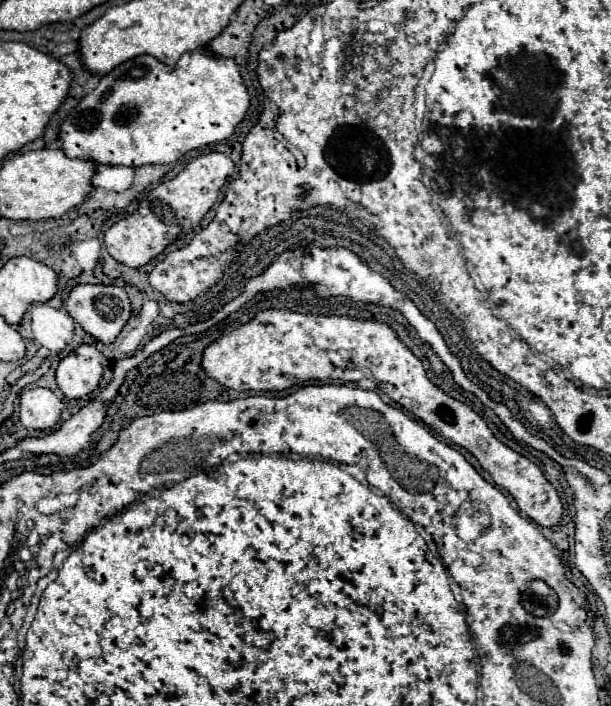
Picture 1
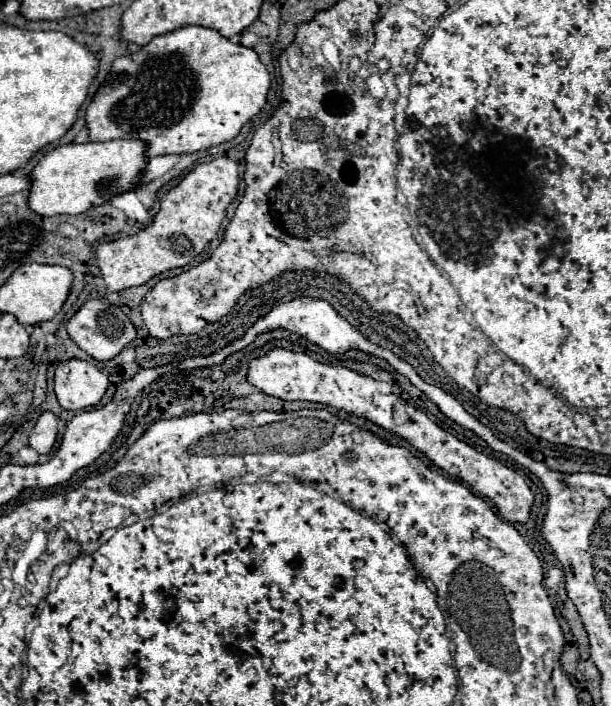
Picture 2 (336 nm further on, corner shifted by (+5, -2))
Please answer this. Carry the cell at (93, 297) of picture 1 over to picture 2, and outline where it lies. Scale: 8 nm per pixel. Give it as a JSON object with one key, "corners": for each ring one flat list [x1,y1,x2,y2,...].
{"corners":[[91,299,87,301,67,323,67,333,69,337,83,349,87,351,93,359,97,361,107,361,113,359,125,345,129,345,135,339,135,327,131,319,123,313,121,307,115,307,107,301]]}

